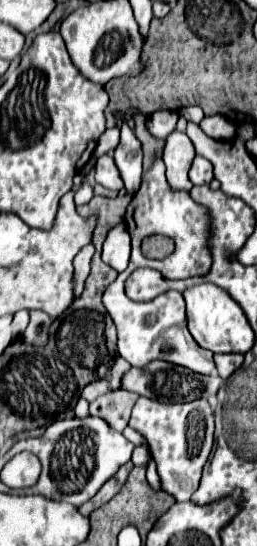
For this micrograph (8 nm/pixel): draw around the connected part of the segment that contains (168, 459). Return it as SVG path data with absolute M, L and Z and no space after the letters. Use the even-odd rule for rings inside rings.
M138 398L132 408L130 426L136 428L150 444L158 466L160 486L176 502L186 502L196 492L202 468L214 444L214 416L208 400L198 398L186 404L158 404L150 398Z

